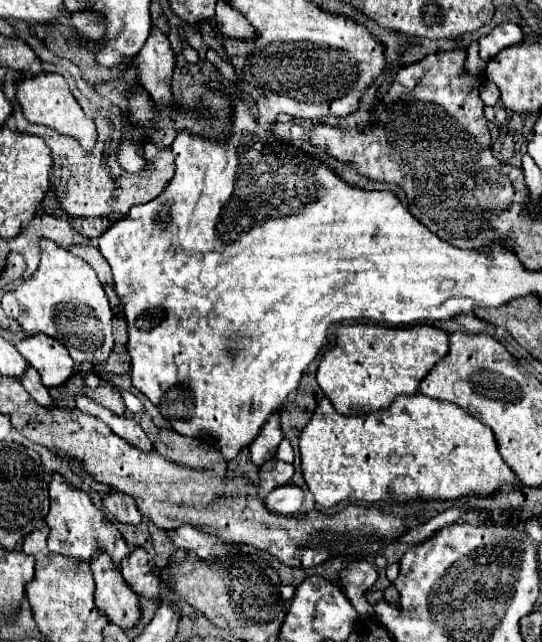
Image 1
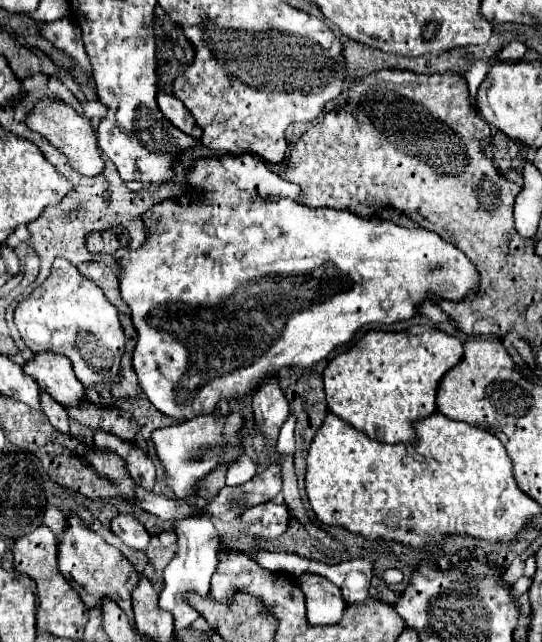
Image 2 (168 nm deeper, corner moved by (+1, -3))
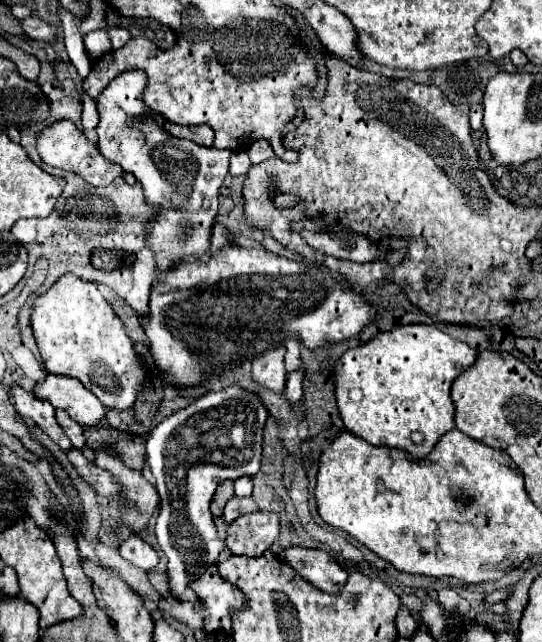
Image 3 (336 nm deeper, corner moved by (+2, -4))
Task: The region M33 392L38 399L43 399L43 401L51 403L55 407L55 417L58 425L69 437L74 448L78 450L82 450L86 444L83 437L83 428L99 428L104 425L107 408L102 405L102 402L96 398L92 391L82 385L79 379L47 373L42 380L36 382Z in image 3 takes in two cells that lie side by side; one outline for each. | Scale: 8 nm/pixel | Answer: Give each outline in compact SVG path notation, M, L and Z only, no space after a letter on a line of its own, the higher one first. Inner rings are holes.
M47 373L34 385L34 395L51 403L83 428L104 425L107 408L79 379Z
M55 409L55 417L58 425L62 427L65 435L69 437L74 448L82 450L86 444L86 440L83 437L83 426L73 421L73 419L66 414L66 411L60 409Z

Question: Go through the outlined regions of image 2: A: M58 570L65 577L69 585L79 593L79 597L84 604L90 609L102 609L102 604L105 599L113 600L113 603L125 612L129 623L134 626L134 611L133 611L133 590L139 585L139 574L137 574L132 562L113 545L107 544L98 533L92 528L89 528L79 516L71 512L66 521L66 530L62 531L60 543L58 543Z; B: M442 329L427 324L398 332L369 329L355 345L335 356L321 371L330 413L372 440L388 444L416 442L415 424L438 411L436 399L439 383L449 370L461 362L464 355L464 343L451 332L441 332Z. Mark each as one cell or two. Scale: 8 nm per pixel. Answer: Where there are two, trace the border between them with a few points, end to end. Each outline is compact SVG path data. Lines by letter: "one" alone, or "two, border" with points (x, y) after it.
A: one
B: one

